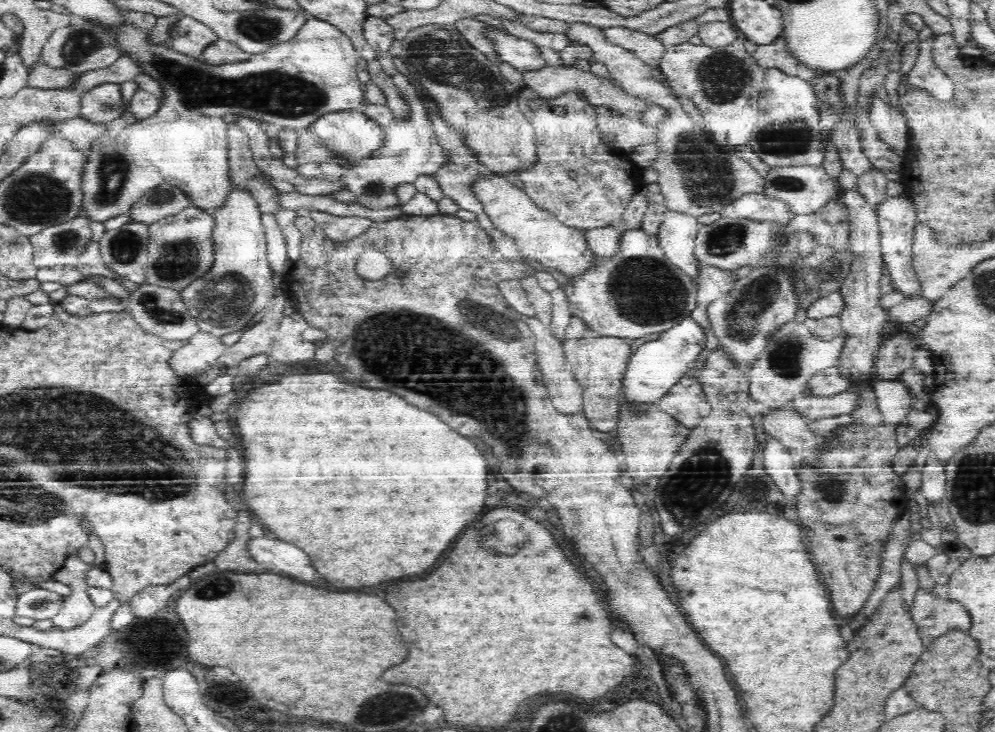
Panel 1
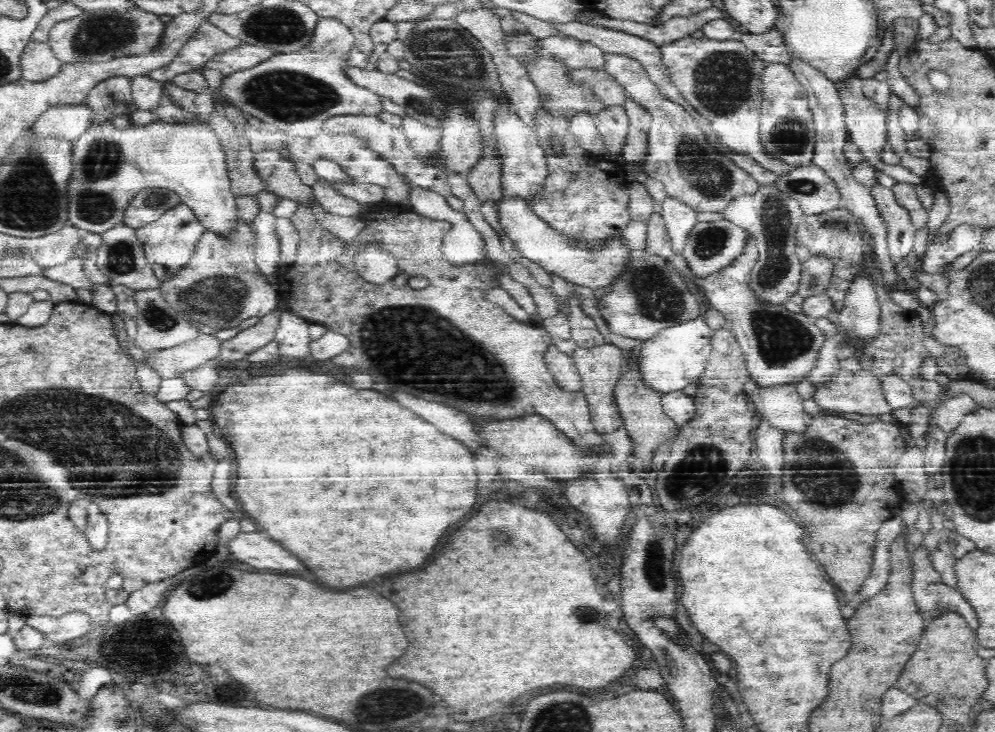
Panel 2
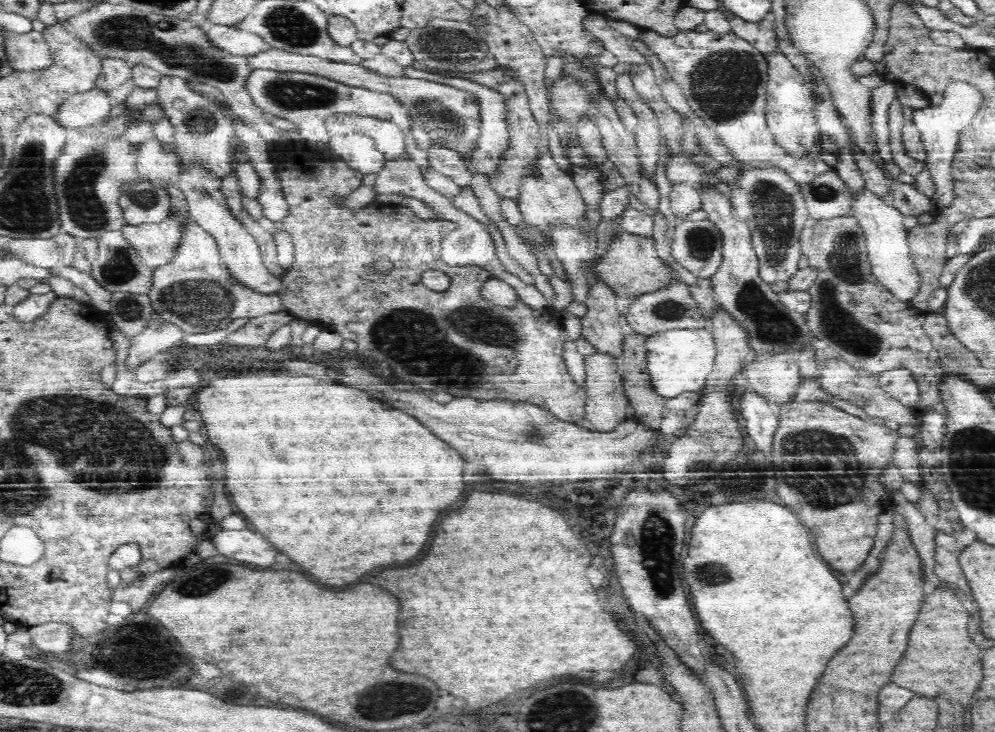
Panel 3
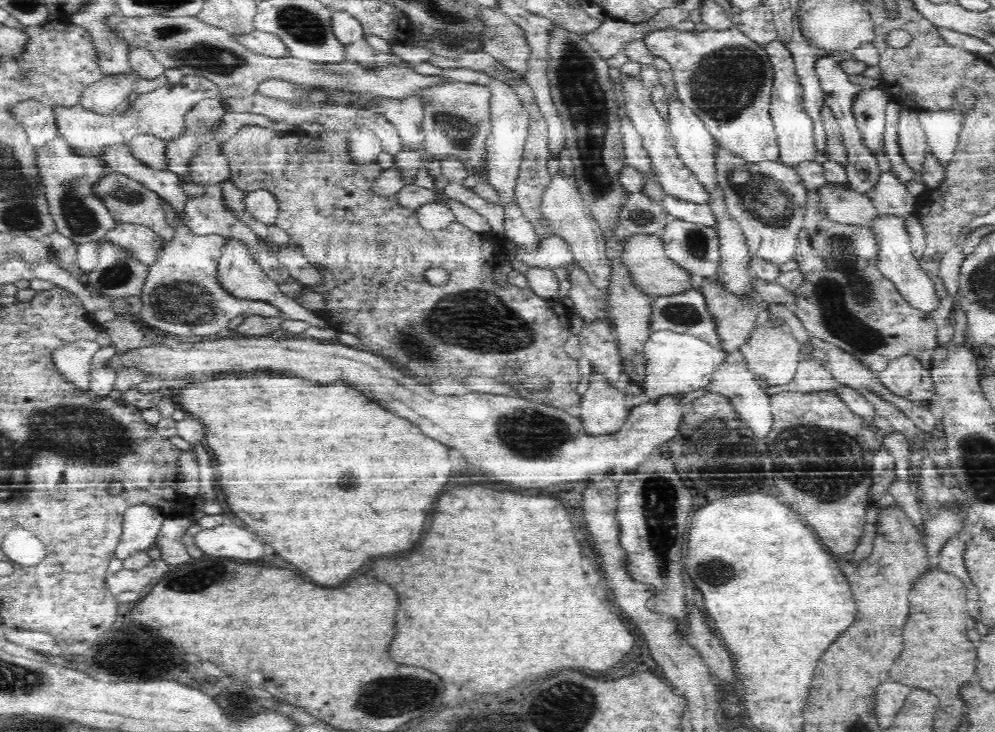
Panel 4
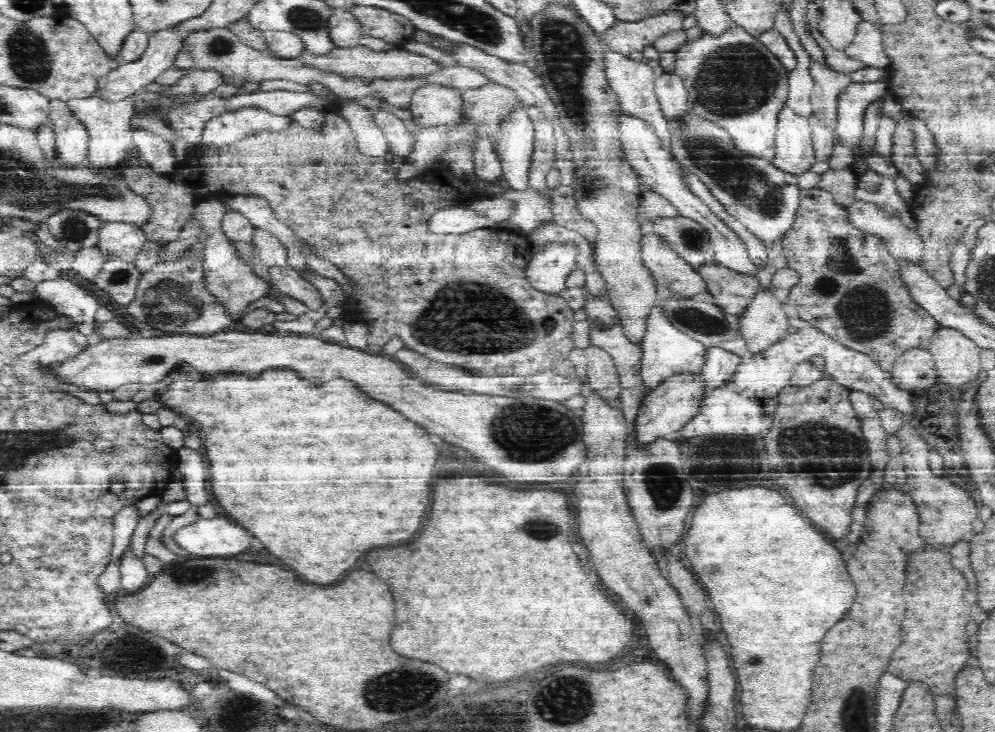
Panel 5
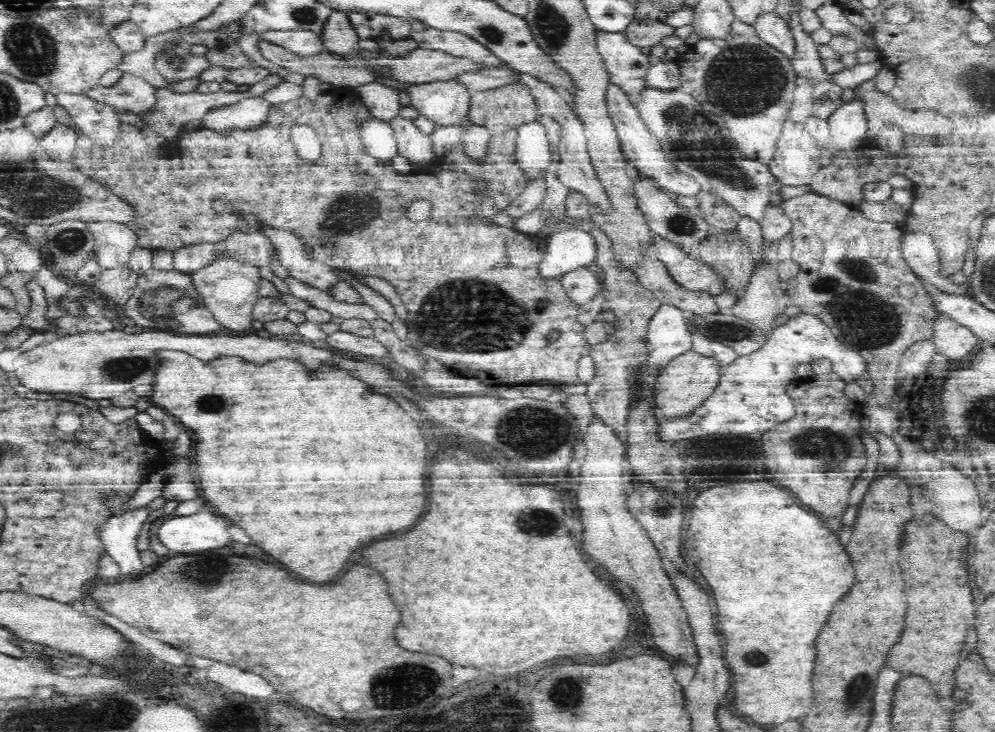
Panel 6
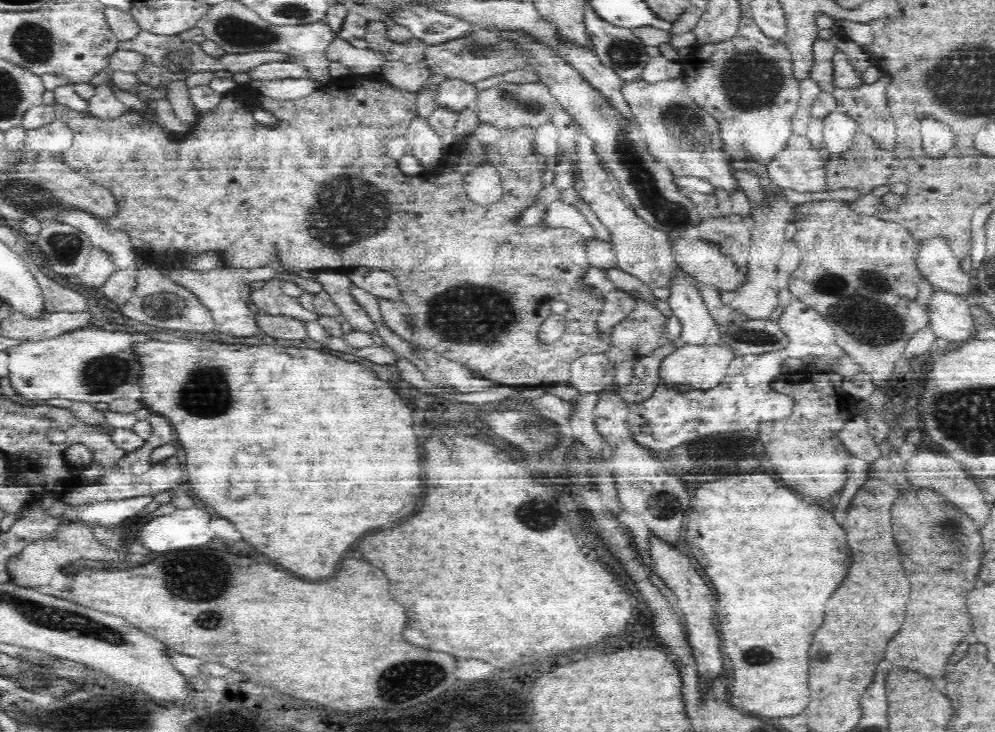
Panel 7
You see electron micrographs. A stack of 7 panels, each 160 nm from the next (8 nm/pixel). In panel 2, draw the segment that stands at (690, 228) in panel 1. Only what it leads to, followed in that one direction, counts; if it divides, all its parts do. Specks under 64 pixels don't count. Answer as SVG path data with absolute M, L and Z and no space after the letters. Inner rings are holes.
M668 197L662 203L661 215L667 228L667 237L674 250L681 252L690 228L696 222L696 209L688 203L674 197Z

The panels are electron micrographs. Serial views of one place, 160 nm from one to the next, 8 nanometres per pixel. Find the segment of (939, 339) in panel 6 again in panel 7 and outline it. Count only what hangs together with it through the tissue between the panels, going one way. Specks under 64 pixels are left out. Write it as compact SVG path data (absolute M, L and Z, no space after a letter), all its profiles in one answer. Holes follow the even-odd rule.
M945 288L935 289L927 306L929 324L935 335L946 339L950 345L968 338L974 329L970 307L961 294Z

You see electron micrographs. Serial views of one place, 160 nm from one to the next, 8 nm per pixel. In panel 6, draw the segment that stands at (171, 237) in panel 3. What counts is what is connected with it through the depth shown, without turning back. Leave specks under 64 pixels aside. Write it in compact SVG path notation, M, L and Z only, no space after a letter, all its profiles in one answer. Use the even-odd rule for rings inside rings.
M112 221L84 222L93 235L95 255L103 269L127 266L131 254L138 249L137 237L125 223Z

